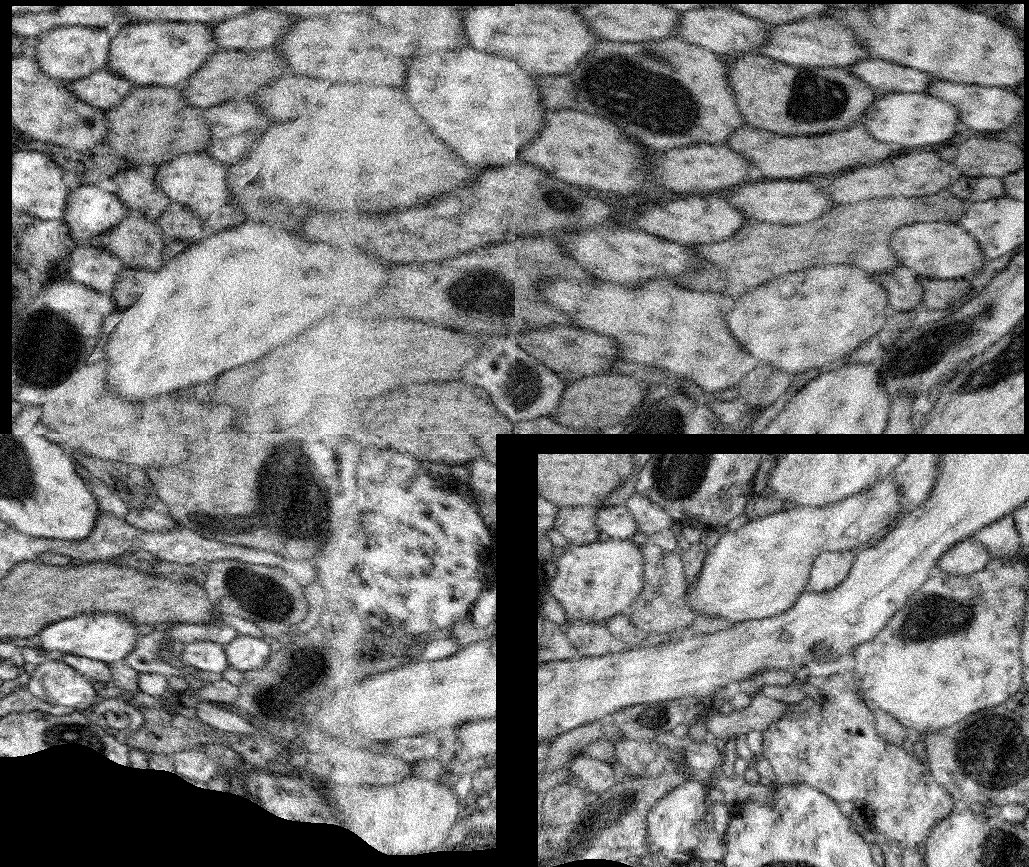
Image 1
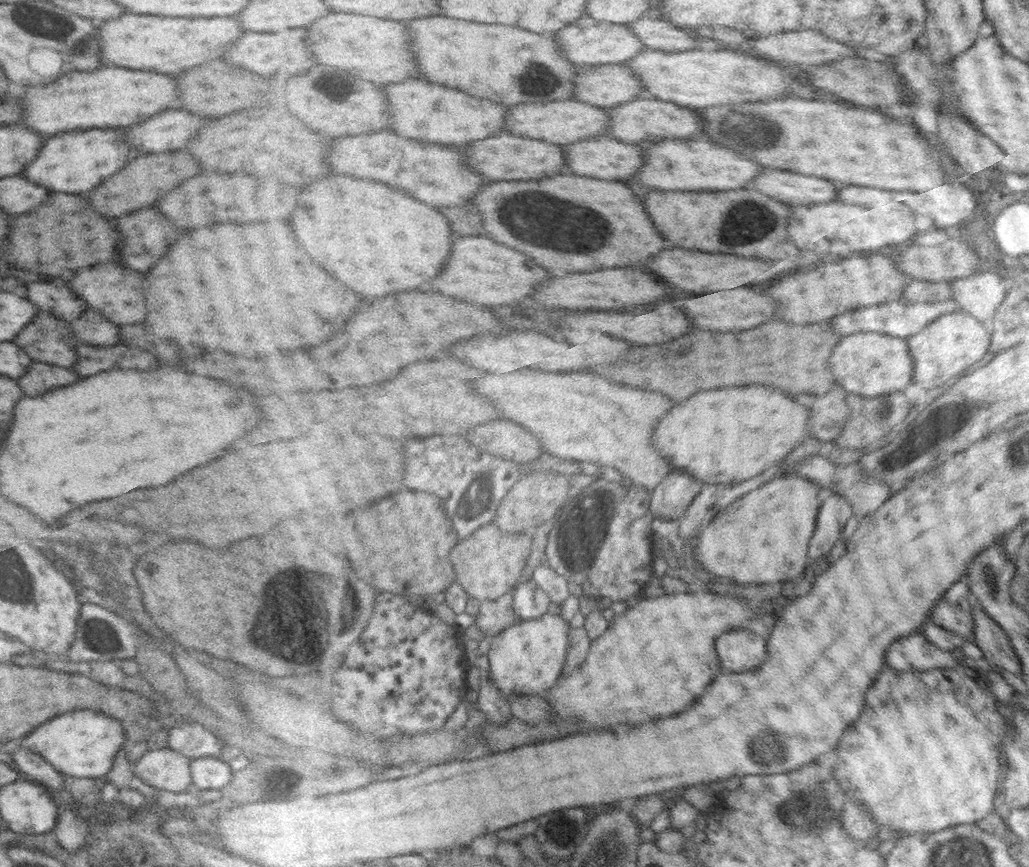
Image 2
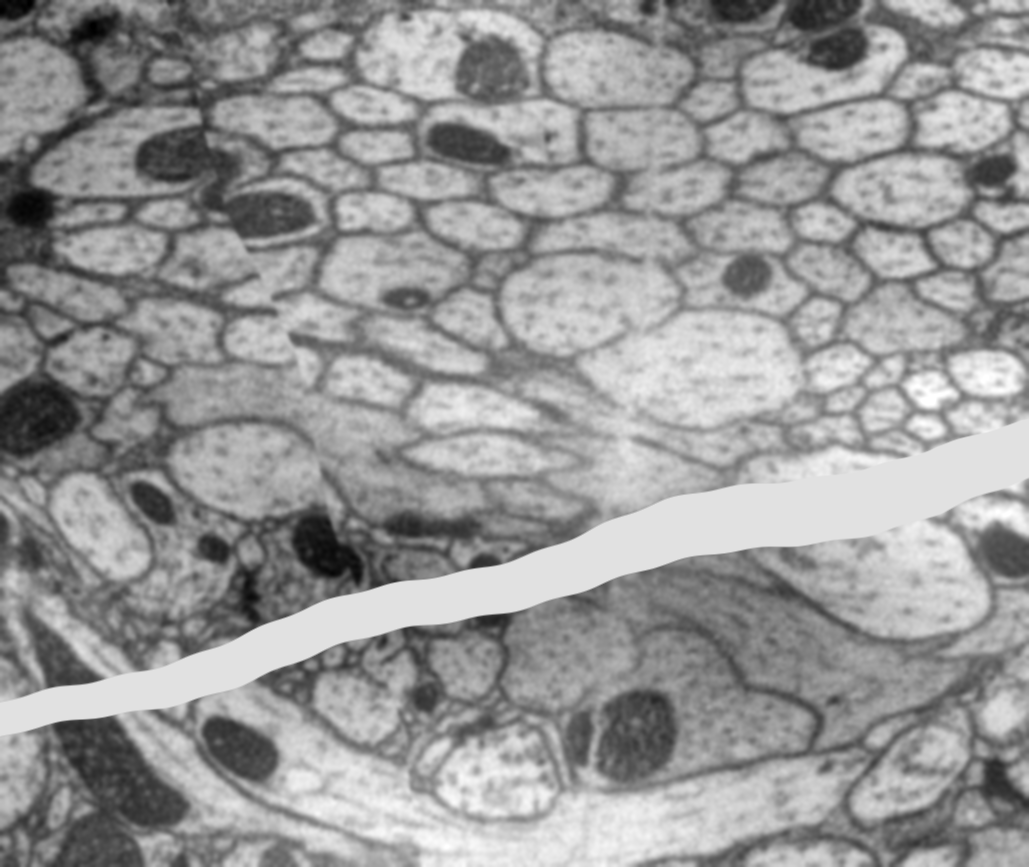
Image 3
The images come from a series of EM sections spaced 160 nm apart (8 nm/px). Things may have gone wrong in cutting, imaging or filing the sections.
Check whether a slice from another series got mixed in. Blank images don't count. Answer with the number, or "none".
none

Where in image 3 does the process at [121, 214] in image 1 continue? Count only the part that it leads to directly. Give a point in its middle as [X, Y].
[931, 391]

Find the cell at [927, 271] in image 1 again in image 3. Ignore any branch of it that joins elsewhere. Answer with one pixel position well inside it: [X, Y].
[89, 364]

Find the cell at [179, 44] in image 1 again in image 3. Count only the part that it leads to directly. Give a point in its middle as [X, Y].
[891, 254]

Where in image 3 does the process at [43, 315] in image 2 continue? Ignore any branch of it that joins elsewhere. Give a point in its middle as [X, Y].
[883, 411]

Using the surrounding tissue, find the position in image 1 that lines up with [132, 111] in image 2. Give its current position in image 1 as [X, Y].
[183, 11]

